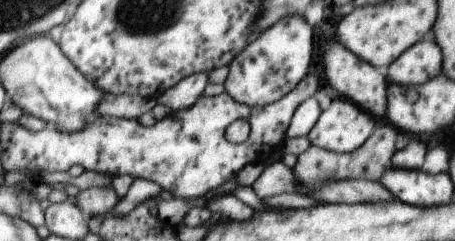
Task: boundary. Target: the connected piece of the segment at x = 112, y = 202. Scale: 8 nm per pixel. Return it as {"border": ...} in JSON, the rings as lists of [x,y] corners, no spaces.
{"border":[[[111,181],[106,187],[90,188],[77,195],[77,205],[88,217],[113,214],[114,207],[119,201],[120,193],[116,191]]]}

